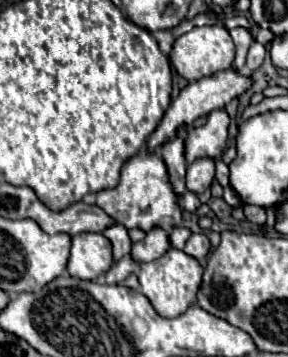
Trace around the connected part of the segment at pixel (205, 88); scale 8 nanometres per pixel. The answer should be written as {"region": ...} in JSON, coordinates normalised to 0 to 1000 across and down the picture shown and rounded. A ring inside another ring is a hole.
{"region":[[[799,188],[799,193],[785,193],[785,199],[757,199],[757,204],[729,210],[729,216],[708,216],[708,221],[694,221],[694,227],[674,227],[674,232],[646,238],[646,244],[625,255],[625,266],[597,283],[597,294],[583,300],[583,311],[576,311],[563,345],[549,350],[549,361],[521,378],[521,389],[514,389],[514,423],[542,423],[549,406],[563,406],[569,395],[611,384],[611,378],[618,378],[618,356],[653,350],[653,345],[667,345],[674,333],[688,333],[688,328],[701,328],[701,322],[722,322],[722,317],[743,311],[743,305],[771,305],[785,289],[799,289],[806,277],[833,272],[854,249],[868,249],[868,238],[875,238],[875,216],[840,210],[840,204],[833,204],[826,193],[813,193],[813,188]]]}

